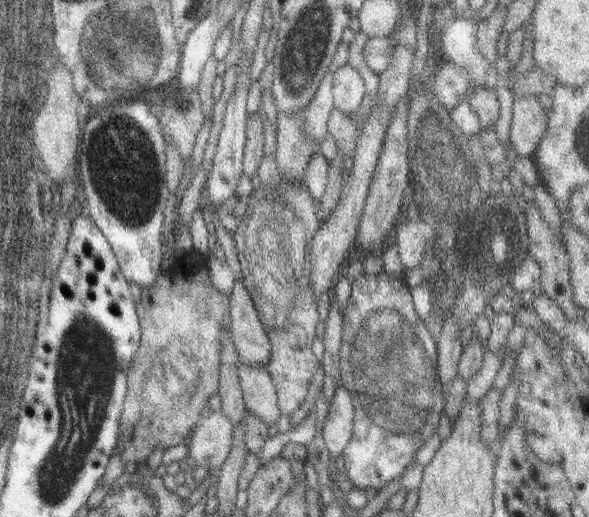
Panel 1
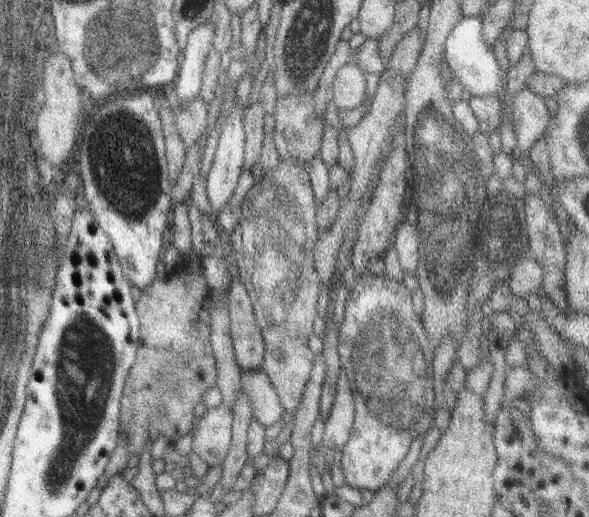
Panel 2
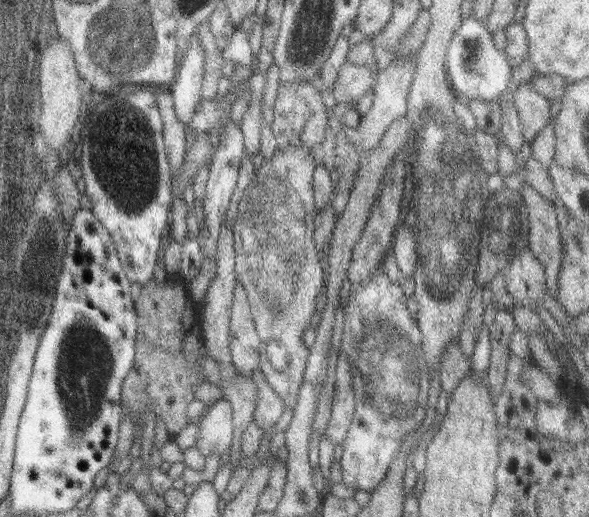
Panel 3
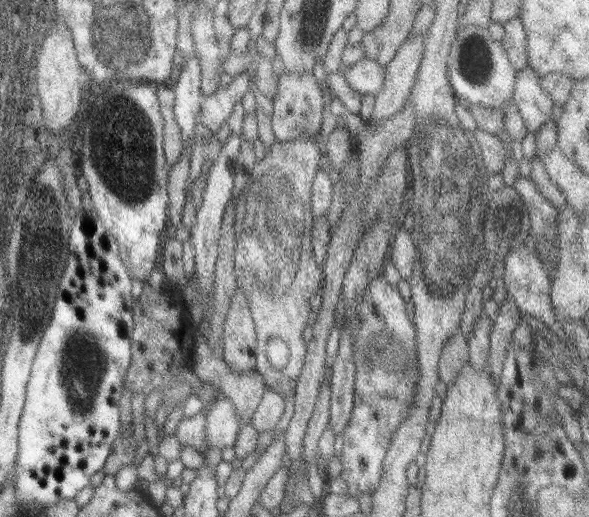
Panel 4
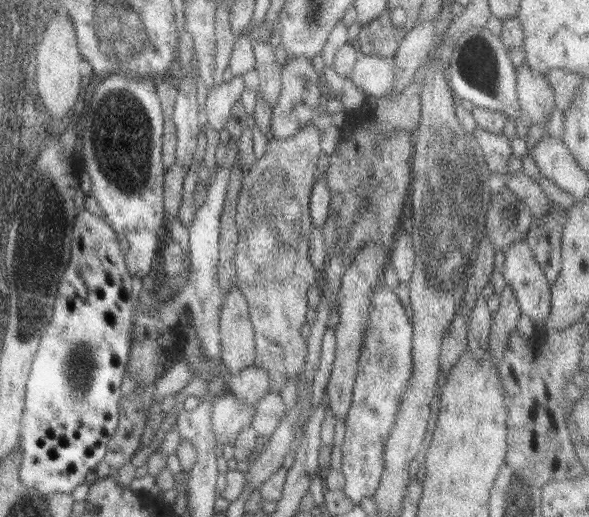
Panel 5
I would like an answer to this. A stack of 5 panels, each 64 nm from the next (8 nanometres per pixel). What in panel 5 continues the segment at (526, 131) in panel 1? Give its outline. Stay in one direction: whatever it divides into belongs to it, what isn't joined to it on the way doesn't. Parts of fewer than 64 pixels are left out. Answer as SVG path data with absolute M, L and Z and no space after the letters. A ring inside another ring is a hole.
M523 64L516 68L515 88L519 109L526 125L547 122L555 108L552 88L545 75L532 71Z

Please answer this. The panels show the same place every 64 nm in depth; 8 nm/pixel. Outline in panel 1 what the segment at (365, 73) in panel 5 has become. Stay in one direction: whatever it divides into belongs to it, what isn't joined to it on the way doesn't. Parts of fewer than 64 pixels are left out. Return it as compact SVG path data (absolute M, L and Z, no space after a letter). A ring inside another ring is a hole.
M348 65L335 70L331 80L332 106L347 115L359 108L364 84L359 74Z

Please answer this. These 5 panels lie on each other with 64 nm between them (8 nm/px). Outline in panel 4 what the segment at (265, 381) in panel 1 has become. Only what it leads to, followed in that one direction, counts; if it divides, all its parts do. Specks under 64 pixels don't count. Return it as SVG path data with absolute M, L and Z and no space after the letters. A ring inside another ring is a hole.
M265 389L258 406L252 413L249 425L259 434L275 429L283 413L283 397Z

